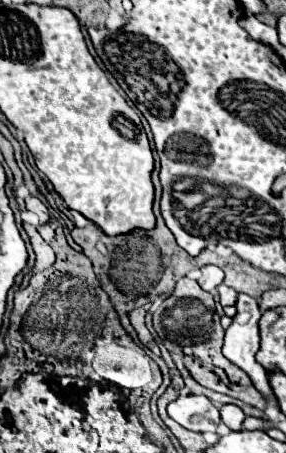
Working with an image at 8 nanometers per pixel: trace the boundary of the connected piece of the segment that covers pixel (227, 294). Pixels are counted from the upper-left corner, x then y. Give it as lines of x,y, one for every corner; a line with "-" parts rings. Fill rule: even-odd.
226,285
219,286
218,289
219,289
220,303
223,307
235,305
238,293
234,289

